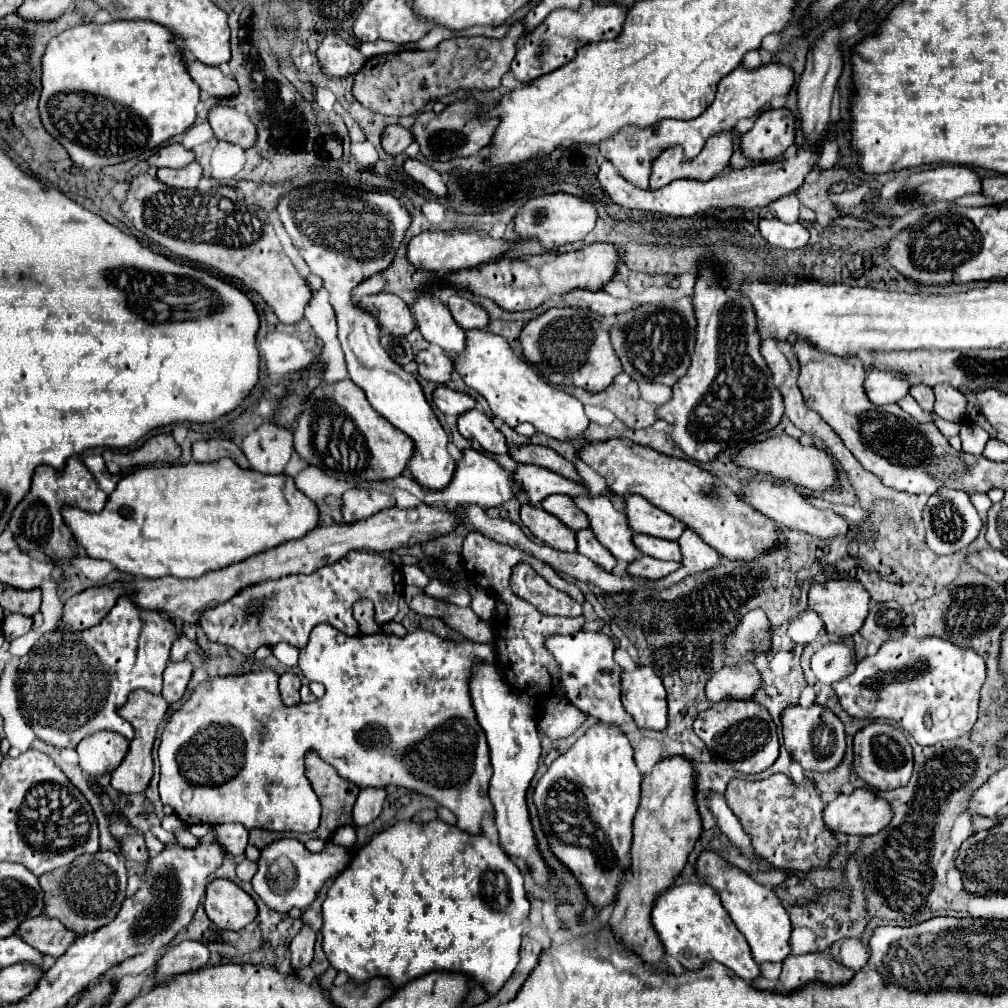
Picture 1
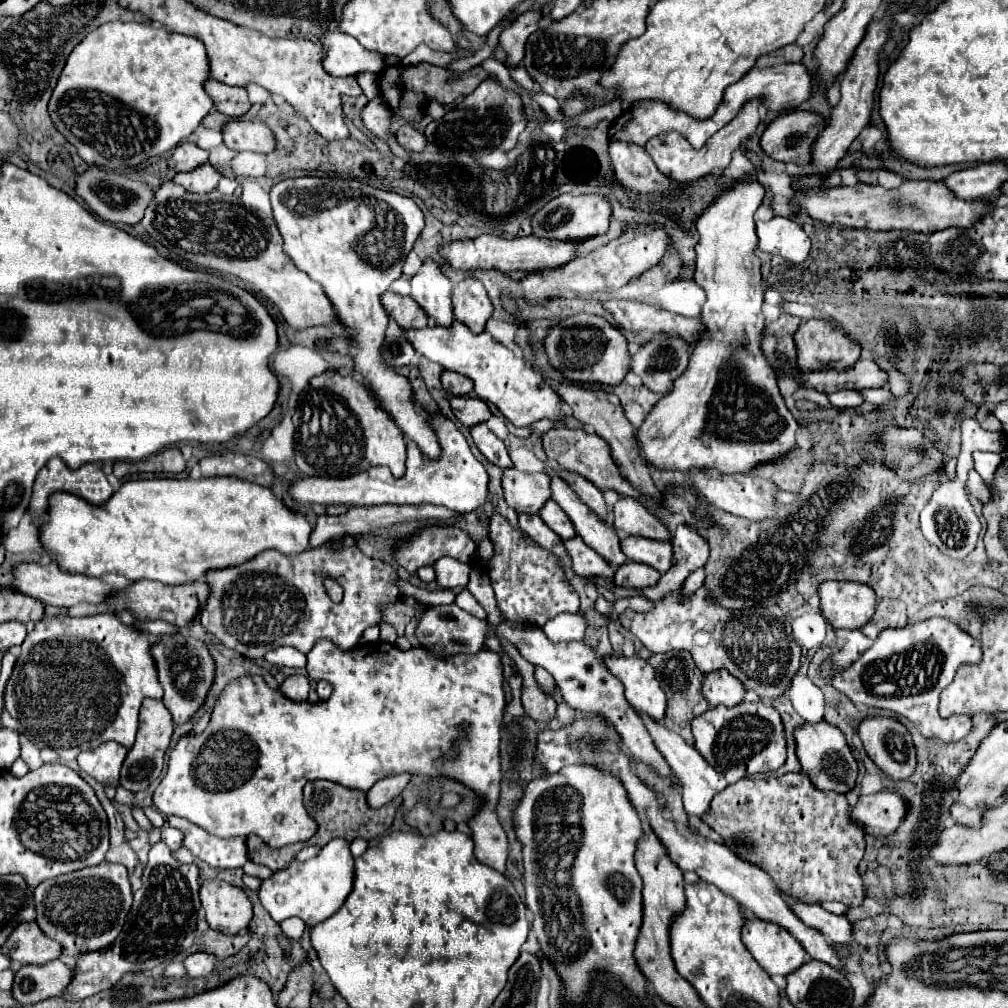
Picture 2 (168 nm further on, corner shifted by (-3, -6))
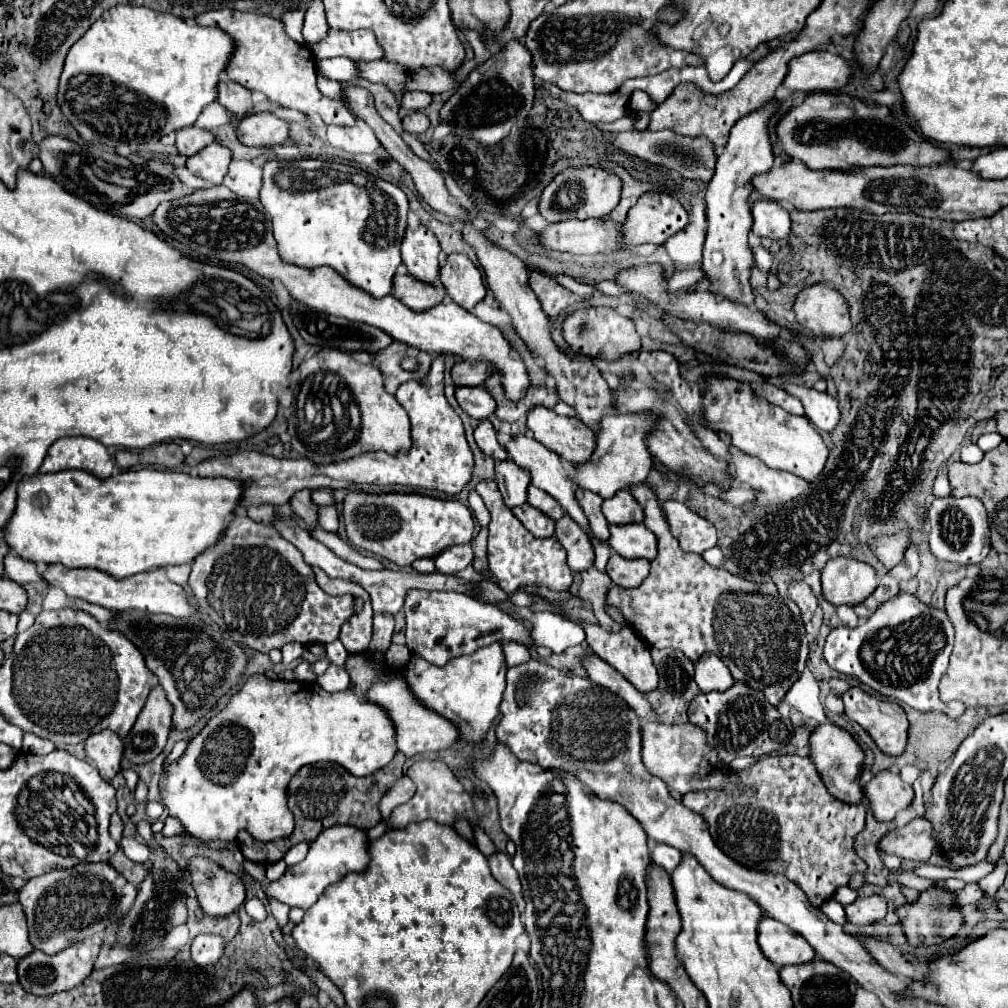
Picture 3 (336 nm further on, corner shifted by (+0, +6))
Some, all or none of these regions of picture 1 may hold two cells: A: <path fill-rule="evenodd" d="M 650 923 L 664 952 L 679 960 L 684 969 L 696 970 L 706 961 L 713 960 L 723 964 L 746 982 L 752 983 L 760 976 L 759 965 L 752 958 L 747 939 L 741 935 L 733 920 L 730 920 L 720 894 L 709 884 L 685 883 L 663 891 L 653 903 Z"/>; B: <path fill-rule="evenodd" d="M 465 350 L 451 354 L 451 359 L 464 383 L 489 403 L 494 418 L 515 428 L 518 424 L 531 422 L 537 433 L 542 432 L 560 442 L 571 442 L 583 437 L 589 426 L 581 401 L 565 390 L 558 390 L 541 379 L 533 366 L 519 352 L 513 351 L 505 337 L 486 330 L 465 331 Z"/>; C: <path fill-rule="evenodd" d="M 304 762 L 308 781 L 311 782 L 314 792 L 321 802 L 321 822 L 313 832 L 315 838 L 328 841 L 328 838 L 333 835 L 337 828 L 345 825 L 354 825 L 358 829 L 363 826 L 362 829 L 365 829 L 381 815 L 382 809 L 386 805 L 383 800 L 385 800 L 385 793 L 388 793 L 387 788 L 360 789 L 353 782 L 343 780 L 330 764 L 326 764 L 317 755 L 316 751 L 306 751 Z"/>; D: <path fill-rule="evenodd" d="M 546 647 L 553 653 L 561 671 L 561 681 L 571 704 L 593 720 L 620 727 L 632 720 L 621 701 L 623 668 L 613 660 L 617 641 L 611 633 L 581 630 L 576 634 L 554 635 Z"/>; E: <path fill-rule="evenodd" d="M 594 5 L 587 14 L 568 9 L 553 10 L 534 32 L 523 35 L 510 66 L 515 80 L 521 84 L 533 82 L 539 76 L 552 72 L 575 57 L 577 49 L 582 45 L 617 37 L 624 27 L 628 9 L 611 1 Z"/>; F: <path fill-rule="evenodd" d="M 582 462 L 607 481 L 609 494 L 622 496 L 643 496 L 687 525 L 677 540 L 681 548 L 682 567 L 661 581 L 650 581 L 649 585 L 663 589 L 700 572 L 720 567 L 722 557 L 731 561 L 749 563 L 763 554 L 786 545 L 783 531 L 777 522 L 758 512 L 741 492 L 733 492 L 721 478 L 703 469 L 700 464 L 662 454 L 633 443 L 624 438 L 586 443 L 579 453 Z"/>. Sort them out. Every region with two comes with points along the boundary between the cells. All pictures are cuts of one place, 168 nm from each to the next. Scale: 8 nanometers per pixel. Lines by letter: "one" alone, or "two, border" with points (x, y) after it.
A: one
B: one
C: two, border (360, 789), (351, 810), (352, 824)
D: one
E: one
F: two, border (687, 528), (692, 529), (722, 556)

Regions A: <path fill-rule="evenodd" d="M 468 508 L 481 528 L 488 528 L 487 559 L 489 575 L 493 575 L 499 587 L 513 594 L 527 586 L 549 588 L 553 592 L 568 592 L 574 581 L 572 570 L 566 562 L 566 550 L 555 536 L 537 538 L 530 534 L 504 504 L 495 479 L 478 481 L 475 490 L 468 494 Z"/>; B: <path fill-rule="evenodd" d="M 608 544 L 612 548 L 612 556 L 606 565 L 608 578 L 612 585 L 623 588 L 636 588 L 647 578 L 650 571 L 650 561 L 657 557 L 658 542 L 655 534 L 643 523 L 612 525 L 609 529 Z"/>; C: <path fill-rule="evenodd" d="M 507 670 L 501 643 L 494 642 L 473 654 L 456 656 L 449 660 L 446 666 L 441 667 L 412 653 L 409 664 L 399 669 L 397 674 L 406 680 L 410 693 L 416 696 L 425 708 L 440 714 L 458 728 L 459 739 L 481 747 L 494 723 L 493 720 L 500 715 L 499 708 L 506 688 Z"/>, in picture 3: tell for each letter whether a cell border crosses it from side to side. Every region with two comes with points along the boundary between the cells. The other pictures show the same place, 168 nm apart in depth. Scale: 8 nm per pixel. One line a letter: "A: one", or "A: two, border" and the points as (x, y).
A: two, border (476, 490), (489, 512), (488, 527)
B: two, border (613, 552), (628, 558), (645, 557), (649, 561)
C: one

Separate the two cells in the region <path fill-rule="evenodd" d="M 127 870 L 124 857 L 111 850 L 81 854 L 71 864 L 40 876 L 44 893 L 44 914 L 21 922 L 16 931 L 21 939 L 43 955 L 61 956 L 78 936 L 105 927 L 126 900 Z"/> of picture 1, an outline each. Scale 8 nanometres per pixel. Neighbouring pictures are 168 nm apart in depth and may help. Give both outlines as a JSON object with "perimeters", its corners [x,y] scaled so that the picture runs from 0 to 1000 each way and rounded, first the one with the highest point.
{"perimeters":[[[[110,843],[80,847],[70,857],[40,869],[44,886],[44,908],[63,916],[75,929],[83,929],[104,920],[125,893],[126,863],[123,850]]],[[[44,907],[21,915],[16,926],[43,947],[47,946],[54,950],[64,945],[68,938],[77,931],[74,925],[68,924],[59,913]]]]}

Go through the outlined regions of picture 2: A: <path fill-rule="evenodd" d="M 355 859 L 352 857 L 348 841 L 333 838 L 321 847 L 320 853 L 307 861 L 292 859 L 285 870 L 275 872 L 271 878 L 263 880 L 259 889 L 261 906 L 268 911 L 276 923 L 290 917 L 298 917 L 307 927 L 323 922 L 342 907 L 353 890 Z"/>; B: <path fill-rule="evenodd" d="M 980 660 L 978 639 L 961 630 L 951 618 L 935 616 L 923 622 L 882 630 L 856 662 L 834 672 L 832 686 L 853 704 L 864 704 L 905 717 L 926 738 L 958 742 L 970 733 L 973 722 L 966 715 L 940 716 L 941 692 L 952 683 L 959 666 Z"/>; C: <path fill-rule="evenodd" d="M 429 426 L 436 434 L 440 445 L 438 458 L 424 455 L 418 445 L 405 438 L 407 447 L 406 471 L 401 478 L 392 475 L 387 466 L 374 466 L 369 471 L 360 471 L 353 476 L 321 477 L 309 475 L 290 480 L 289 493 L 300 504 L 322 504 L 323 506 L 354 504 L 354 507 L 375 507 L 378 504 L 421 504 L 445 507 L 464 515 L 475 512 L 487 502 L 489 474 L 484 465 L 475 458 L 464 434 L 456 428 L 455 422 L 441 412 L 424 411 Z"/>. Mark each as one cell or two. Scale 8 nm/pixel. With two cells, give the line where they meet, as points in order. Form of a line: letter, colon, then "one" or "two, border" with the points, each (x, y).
A: one
B: one
C: one

